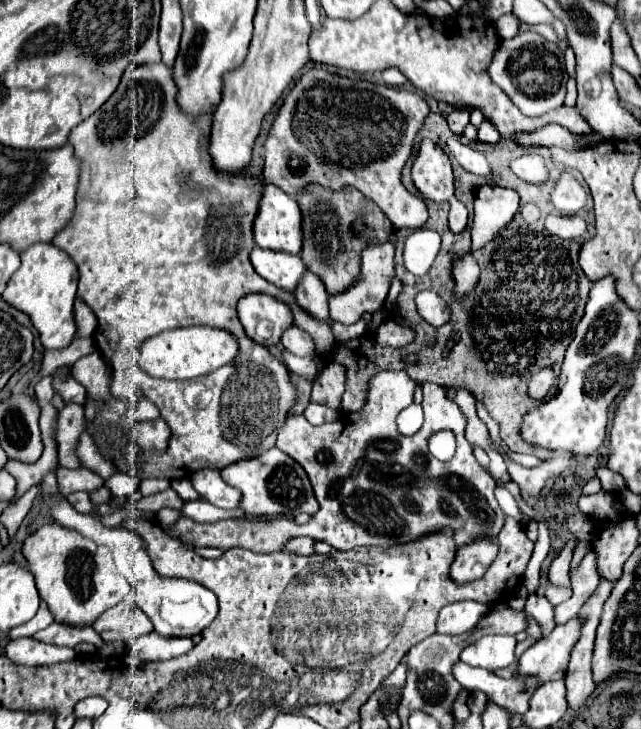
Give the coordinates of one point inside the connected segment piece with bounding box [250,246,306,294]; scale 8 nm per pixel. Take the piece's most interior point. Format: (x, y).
(284, 270)

